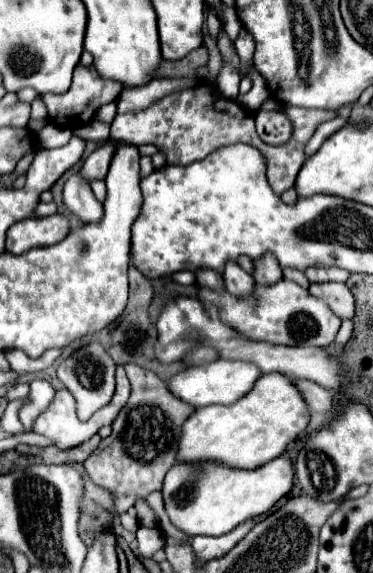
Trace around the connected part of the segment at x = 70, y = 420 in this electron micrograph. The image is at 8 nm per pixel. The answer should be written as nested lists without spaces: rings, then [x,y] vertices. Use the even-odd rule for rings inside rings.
[[[117,366],[115,381],[115,392],[114,396],[112,396],[112,400],[110,400],[110,404],[104,406],[104,408],[100,408],[88,422],[80,422],[80,420],[78,420],[74,396],[72,396],[68,390],[58,390],[54,402],[50,404],[50,408],[38,416],[38,420],[36,420],[36,424],[34,424],[34,432],[42,434],[42,436],[46,436],[46,438],[52,438],[54,444],[56,444],[56,448],[62,448],[62,450],[64,450],[64,448],[78,446],[78,444],[86,442],[88,438],[96,436],[102,426],[110,426],[110,424],[112,424],[112,420],[118,416],[118,412],[124,408],[124,404],[126,404],[126,400],[128,400],[128,396],[130,396],[130,382],[128,382],[128,378],[126,378],[124,366]]]

